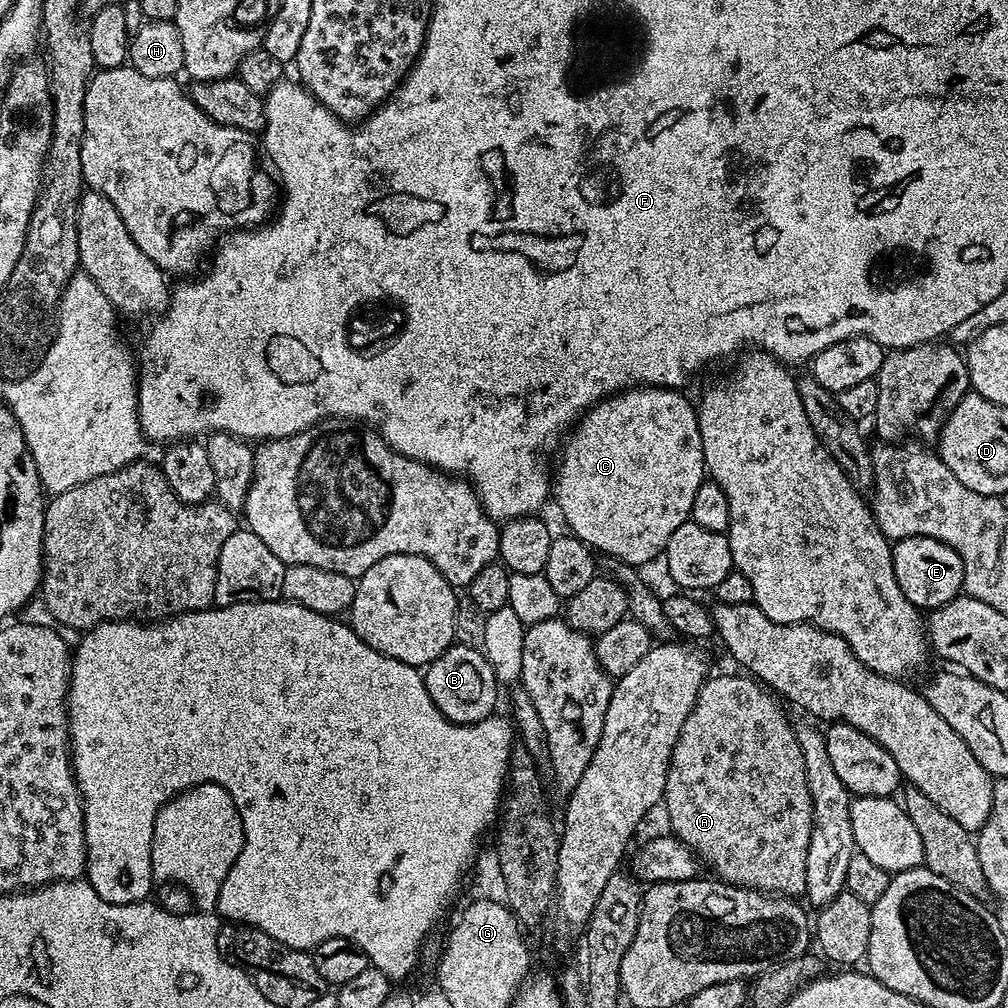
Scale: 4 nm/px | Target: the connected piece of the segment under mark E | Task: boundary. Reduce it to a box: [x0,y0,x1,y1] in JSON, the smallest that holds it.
[892,536,964,610]

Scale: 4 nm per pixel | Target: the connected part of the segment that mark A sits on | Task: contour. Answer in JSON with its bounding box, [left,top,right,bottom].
[662,674,812,898]

